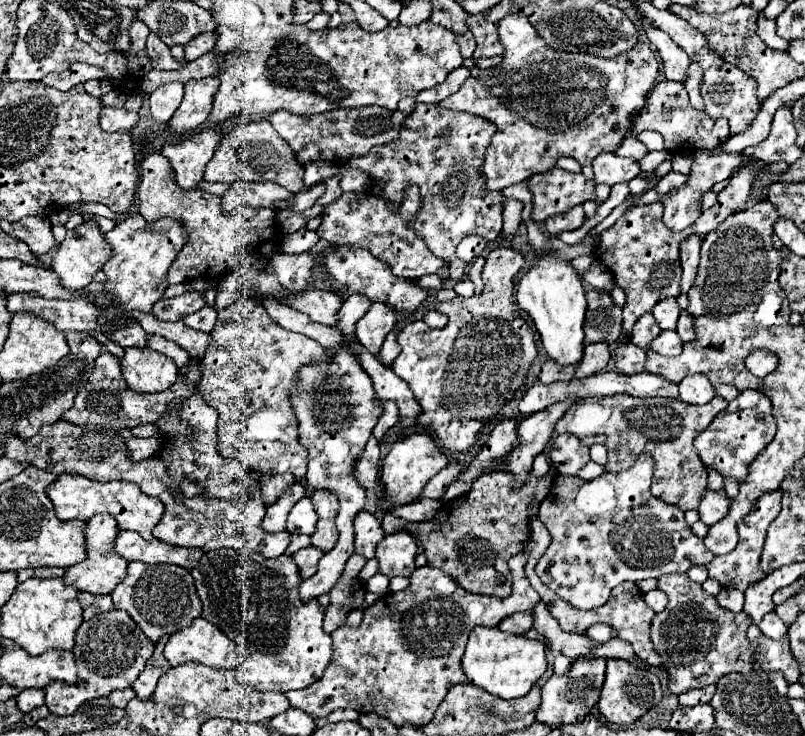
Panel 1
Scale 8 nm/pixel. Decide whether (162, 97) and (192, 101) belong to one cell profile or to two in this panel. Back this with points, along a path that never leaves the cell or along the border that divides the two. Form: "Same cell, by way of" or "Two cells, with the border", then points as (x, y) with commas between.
Two cells, with the border (166, 123), (171, 119), (171, 116), (173, 116), (173, 114), (177, 111), (177, 108), (179, 108), (181, 102), (183, 101), (184, 85)

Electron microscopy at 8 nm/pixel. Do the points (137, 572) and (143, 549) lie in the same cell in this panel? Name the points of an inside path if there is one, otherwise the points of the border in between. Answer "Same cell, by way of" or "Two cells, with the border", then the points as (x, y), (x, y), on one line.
Two cells, with the border (128, 563), (136, 561), (144, 562), (148, 565), (167, 563), (170, 565), (182, 566), (183, 568), (186, 568), (190, 571)

